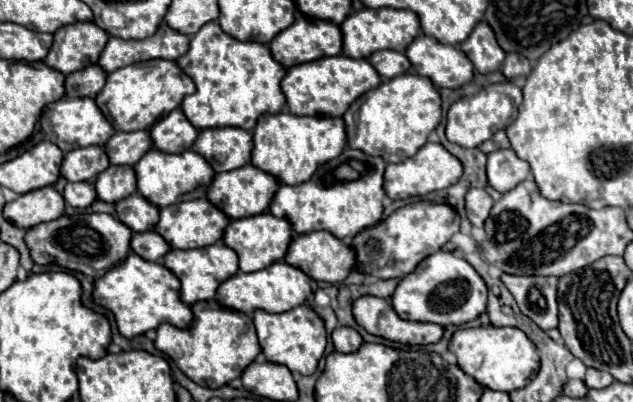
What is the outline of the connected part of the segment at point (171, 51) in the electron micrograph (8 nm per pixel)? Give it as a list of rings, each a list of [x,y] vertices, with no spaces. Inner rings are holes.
[[[166,22],[160,24],[158,32],[144,40],[122,40],[110,38],[104,52],[100,54],[98,64],[104,72],[114,72],[116,68],[124,68],[128,64],[136,64],[140,60],[178,60],[188,50],[188,36],[172,30]]]

